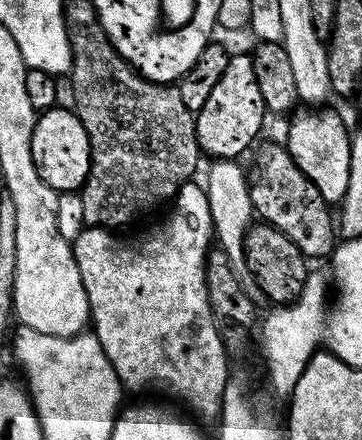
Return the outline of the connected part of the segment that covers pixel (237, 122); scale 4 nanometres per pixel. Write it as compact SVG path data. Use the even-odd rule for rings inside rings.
M233 54L229 58L226 73L222 81L214 85L213 92L202 105L200 111L195 112L196 136L201 152L213 160L239 160L240 154L255 141L264 127L266 108L262 101L262 93L258 90L258 81L254 77L254 65L251 54Z

